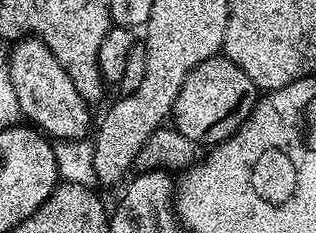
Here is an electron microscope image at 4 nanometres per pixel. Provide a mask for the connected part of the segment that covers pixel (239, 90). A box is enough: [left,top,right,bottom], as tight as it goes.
[170,55,258,146]

